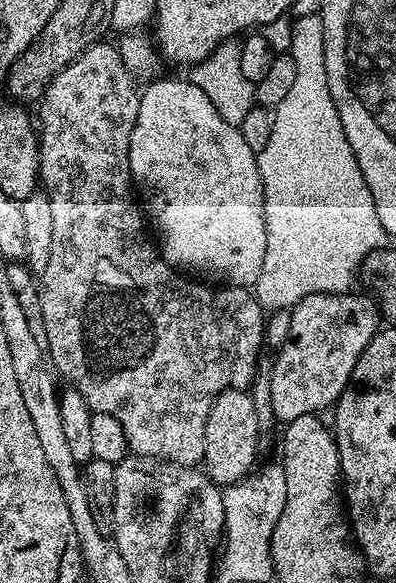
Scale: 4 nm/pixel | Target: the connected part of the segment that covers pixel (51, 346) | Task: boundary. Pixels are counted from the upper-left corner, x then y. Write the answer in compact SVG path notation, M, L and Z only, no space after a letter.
M100 43L89 47L73 63L69 63L65 71L58 73L48 83L37 105L39 108L39 117L37 113L39 180L53 207L53 255L49 255L49 267L45 267L45 271L41 274L39 290L41 315L47 336L45 349L49 354L49 361L54 372L59 377L63 376L68 381L66 384L84 397L92 413L113 415L113 419L121 423L121 431L125 431L127 448L134 456L140 459L155 457L151 459L159 463L195 467L203 461L203 452L207 442L205 427L216 397L232 387L246 386L247 377L255 373L259 352L265 349L265 310L250 288L212 287L210 284L188 279L174 265L170 265L159 252L145 224L144 214L133 196L133 182L129 167L129 139L137 123L141 93L138 88L135 90L136 82L133 80L132 73L123 66L116 46L107 44Z

